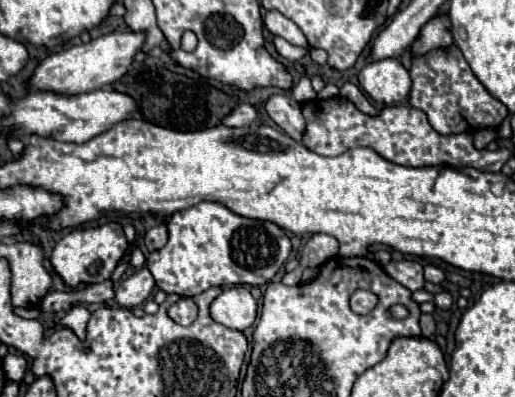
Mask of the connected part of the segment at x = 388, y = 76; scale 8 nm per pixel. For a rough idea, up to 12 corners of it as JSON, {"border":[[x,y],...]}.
{"border":[[396,58],[366,64],[358,82],[380,108],[402,104],[412,84]]}

